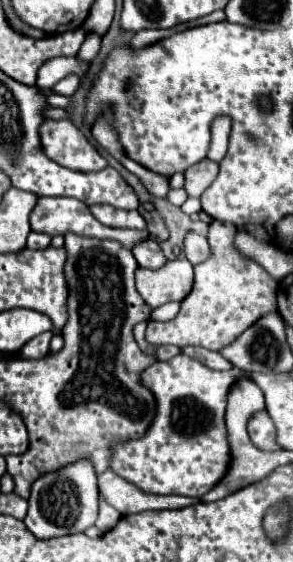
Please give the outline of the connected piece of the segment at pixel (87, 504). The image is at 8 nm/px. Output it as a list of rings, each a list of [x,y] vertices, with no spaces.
[[[87,458],[75,460],[61,470],[41,474],[31,488],[29,512],[25,516],[25,526],[37,538],[55,538],[85,532],[97,520],[97,474]]]

